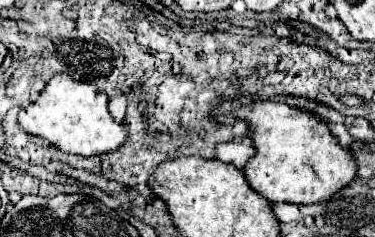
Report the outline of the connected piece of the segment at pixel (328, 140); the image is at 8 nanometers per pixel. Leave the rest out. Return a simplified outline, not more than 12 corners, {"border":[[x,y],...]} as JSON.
{"border":[[281,102],[235,110],[245,164],[269,202],[331,200],[357,162],[317,114]]}

